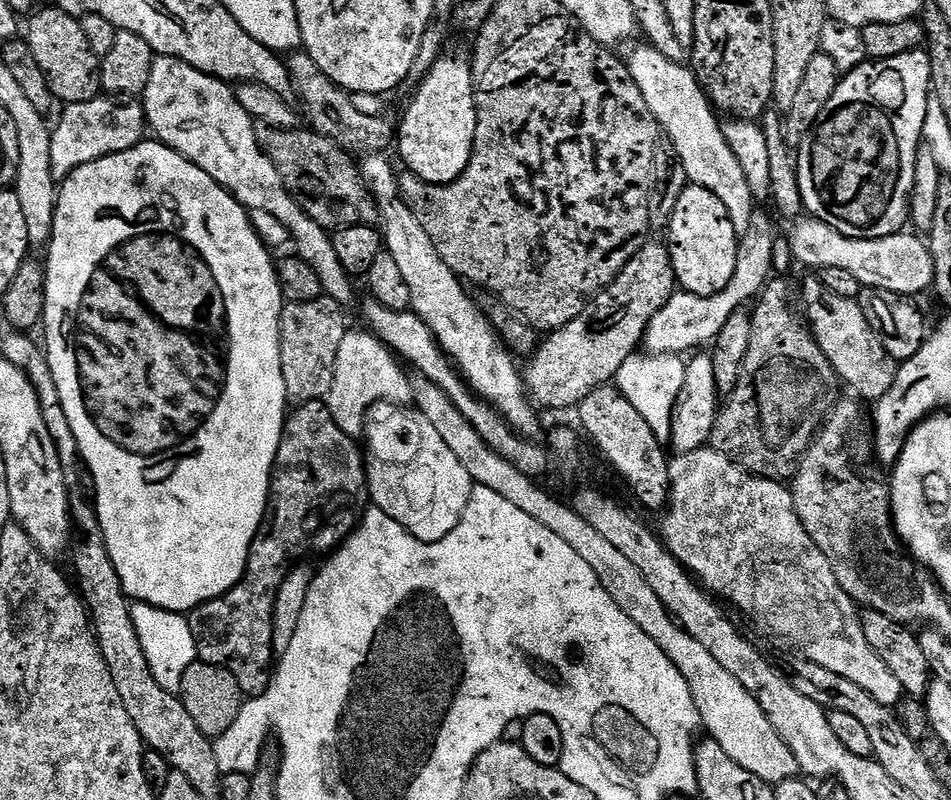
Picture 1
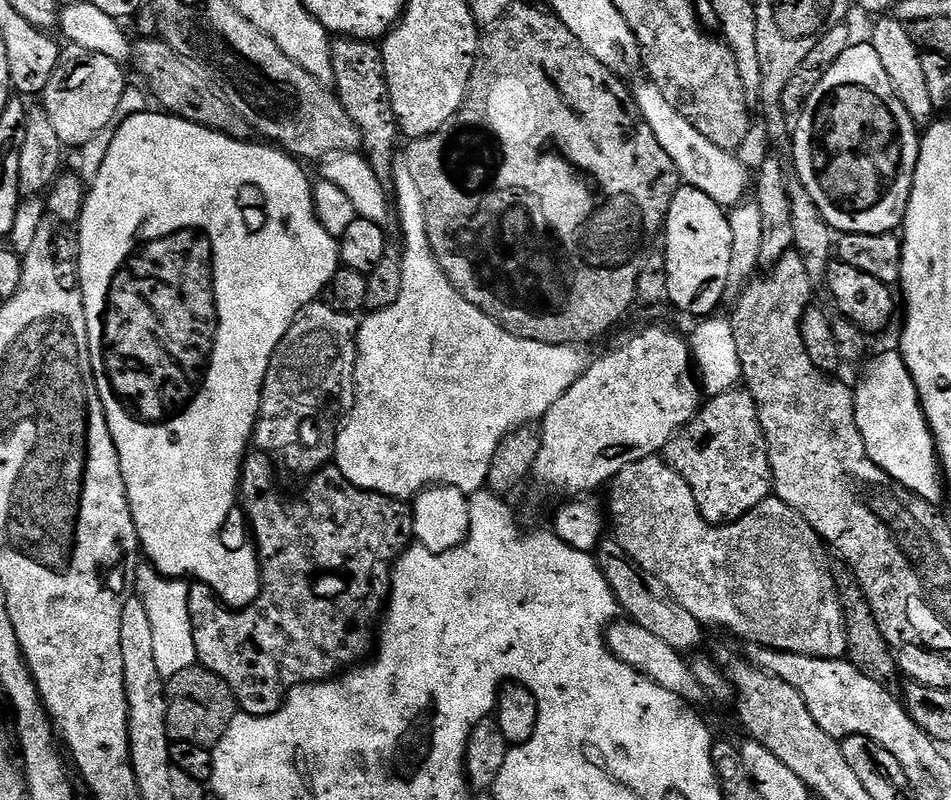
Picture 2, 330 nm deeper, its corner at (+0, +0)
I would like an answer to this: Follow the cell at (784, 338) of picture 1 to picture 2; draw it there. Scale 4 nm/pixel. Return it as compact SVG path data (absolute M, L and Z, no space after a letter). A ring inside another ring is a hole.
M747 390L711 397L667 444L662 459L686 480L708 524L733 524L741 520L751 508L769 499L773 491L764 431L754 398Z

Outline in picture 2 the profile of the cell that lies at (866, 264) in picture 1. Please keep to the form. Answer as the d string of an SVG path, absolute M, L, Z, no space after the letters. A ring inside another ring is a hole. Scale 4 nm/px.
M643 83L636 88L635 107L650 126L654 138L658 138L658 146L662 146L666 154L670 154L681 181L687 187L698 189L707 197L713 198L725 210L737 207L745 199L744 191L747 188L749 191L750 168L748 172L747 166L735 153L724 151L714 146L714 142L710 142L708 138L702 138L702 134L698 134L698 130L694 130L694 126L690 126L690 122L686 122L686 118L682 118L682 114L678 114L674 106L666 102L666 98L662 98L662 90L658 90L656 84Z

